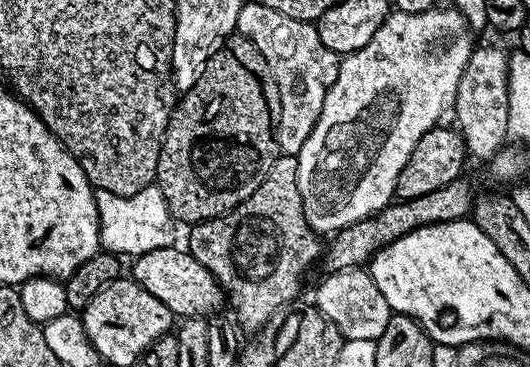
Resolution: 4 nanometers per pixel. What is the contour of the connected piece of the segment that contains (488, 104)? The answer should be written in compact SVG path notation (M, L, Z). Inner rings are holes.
M476 46L469 57L469 65L465 65L465 73L461 73L453 116L472 160L490 161L508 142L510 68L508 52L503 52L499 47Z

